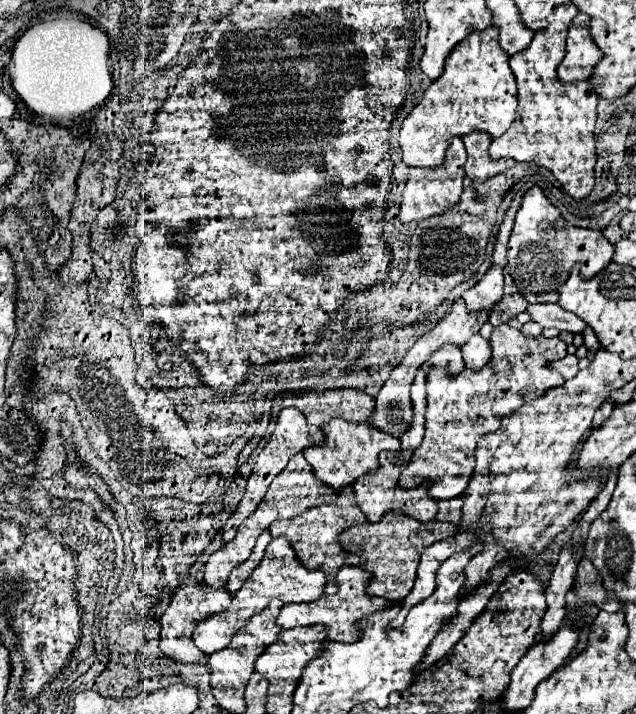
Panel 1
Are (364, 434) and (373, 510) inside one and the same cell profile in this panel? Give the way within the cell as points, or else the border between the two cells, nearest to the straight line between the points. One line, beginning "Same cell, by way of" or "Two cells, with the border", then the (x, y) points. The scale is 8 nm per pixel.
Two cells, with the border (353, 486), (362, 476), (377, 472), (377, 469), (380, 467), (379, 455), (382, 452), (397, 452), (401, 450)

